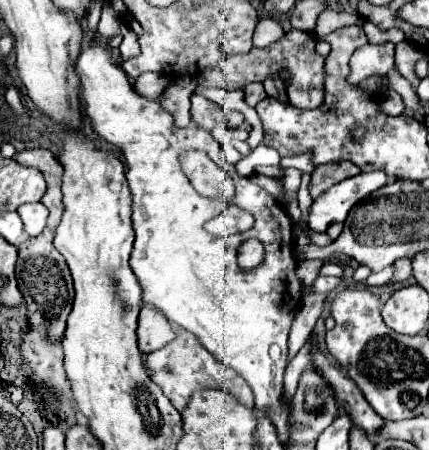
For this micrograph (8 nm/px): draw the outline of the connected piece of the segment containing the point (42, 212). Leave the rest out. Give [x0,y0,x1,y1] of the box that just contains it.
[18,203,48,235]

